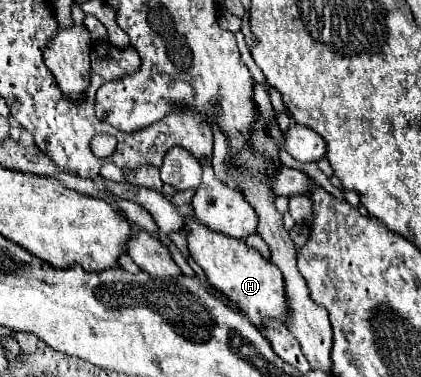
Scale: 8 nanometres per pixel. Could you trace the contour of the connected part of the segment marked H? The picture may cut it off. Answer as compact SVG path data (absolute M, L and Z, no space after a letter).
M191 213L185 215L183 233L187 237L191 257L195 259L195 263L201 265L209 283L217 291L221 291L227 299L231 299L239 309L243 309L247 319L253 325L259 327L265 317L275 317L281 321L285 319L285 315L287 315L285 283L283 283L281 271L271 261L263 259L245 241L235 241L231 237L223 237L221 233L215 233L213 229L199 225L199 221L195 221L195 217L191 217Z

